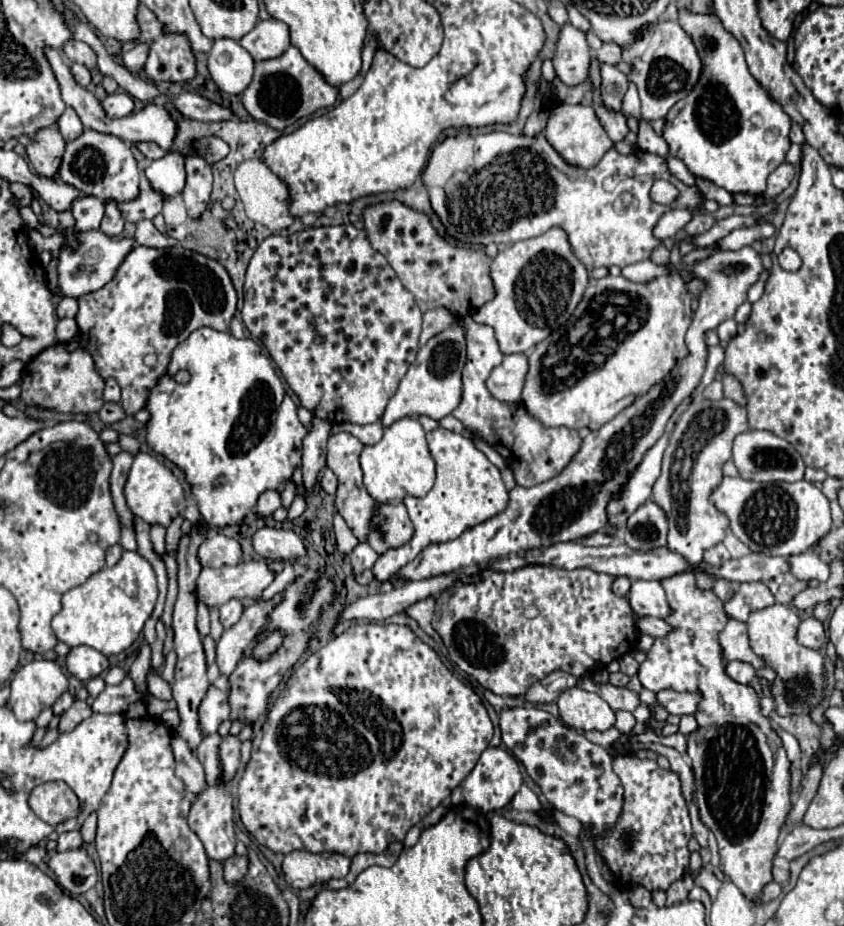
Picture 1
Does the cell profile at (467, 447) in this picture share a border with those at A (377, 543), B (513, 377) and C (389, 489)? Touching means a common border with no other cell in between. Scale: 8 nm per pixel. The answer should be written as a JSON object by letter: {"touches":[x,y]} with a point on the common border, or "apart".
{"A":{"touches":[413,530]},"B":"apart","C":{"touches":[435,472]}}

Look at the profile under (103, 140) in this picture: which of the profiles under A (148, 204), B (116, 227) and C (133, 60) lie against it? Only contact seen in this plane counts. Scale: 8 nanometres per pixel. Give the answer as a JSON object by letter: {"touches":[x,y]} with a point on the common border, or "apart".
{"A":{"touches":[130,200]},"B":{"touches":[112,200]},"C":"apart"}

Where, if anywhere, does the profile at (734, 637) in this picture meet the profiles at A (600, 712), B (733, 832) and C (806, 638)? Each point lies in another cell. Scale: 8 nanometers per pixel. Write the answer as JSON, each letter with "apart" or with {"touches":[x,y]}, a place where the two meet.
{"A":"apart","B":{"touches":[720,643]},"C":"apart"}

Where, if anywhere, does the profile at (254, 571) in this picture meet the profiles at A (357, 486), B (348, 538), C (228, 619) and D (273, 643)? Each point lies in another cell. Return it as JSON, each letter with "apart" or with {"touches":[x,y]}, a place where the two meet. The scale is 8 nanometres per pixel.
{"A":"apart","B":"apart","C":{"touches":[232,598]},"D":"apart"}

